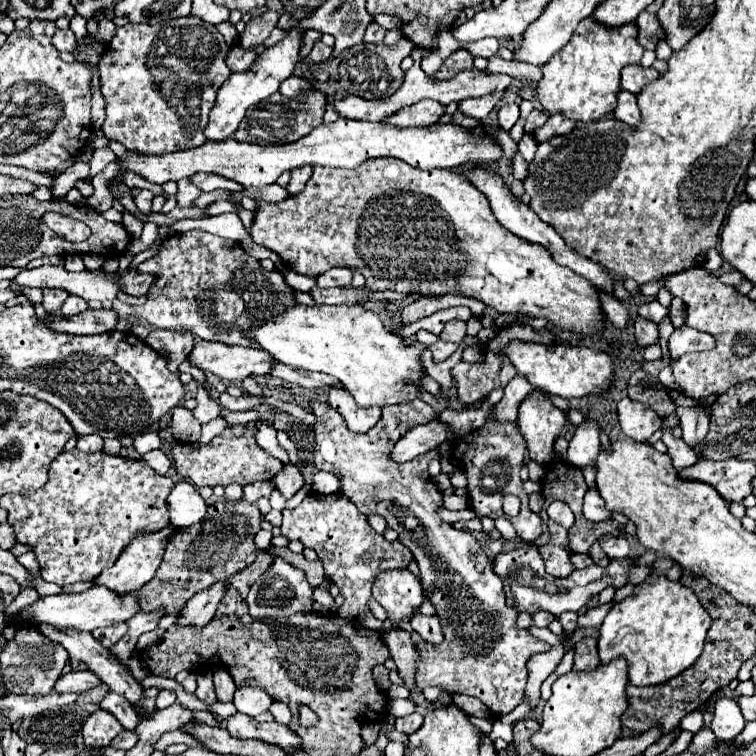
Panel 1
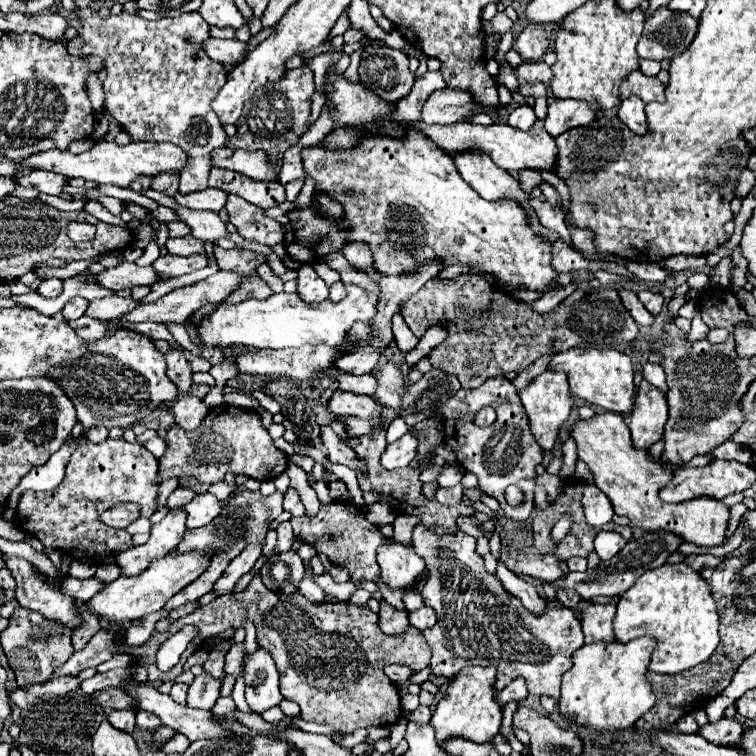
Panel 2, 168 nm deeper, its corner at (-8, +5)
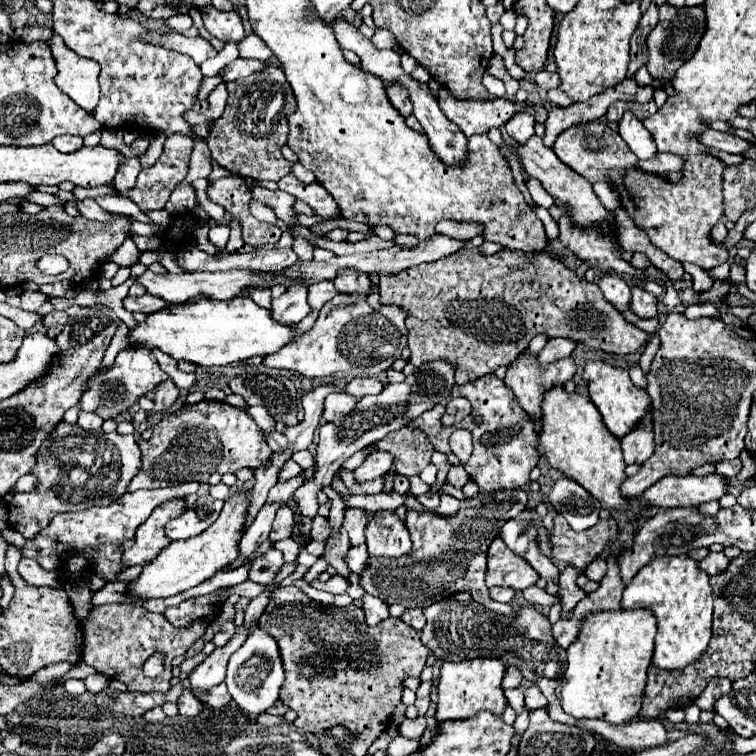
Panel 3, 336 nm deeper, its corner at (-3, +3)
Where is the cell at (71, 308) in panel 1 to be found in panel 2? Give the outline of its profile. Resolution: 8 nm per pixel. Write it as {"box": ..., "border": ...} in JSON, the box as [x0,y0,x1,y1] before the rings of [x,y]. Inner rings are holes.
{"box":[62,297,88,321],"border":[[[74,297],[66,303],[66,307],[62,309],[62,315],[64,315],[64,321],[72,321],[72,319],[78,319],[86,313],[88,309],[88,301],[82,299],[82,297]]]}

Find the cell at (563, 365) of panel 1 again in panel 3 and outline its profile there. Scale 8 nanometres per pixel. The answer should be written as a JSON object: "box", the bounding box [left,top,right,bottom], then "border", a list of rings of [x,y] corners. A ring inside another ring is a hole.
{"box":[583,359,651,437],"border":[[[587,359],[583,365],[583,381],[587,383],[589,389],[589,397],[595,403],[595,407],[599,409],[603,423],[607,425],[607,429],[615,435],[615,437],[623,437],[625,433],[629,433],[637,421],[647,413],[651,399],[649,395],[635,387],[629,379],[629,371],[623,367],[613,367],[601,359]]]}

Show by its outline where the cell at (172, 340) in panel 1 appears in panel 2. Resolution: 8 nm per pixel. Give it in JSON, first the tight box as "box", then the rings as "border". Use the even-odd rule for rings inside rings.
{"box":[166,347,192,393],"border":[[[172,347],[172,351],[166,357],[166,363],[168,363],[168,369],[166,369],[168,379],[178,387],[180,393],[188,393],[192,385],[192,371],[190,371],[188,359]]]}

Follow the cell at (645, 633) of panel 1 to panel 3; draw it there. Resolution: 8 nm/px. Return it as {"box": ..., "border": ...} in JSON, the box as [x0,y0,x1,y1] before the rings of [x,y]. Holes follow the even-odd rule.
{"box":[621,555,713,669],"border":[[[687,555],[659,557],[647,563],[625,587],[621,609],[649,609],[655,615],[659,623],[659,639],[655,639],[653,665],[659,669],[683,669],[707,651],[713,613],[711,583],[709,575],[699,569],[697,561]]]}

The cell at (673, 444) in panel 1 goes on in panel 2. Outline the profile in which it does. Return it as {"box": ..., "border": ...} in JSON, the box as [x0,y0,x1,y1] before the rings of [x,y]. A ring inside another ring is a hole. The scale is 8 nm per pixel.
{"box":[642,363,666,393],"border":[[[646,363],[644,369],[642,369],[642,373],[644,373],[644,379],[648,379],[652,385],[660,387],[660,391],[664,393],[664,389],[666,389],[666,373],[664,373],[664,369],[660,365]]]}

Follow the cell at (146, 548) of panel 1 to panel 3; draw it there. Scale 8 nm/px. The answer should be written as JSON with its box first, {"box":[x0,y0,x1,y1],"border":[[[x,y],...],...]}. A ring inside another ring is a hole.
{"box":[123,499,185,567],"border":[[[173,499],[157,507],[135,533],[135,545],[123,553],[123,565],[135,567],[151,561],[167,543],[165,523],[185,513],[185,499]]]}

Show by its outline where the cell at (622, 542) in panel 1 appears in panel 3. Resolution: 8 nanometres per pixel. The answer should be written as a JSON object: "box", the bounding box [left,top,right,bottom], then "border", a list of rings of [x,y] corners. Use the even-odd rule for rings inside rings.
{"box":[585,555,607,581],"border":[[[601,555],[585,569],[585,575],[593,581],[601,581],[605,573],[607,573],[607,557],[601,557]]]}

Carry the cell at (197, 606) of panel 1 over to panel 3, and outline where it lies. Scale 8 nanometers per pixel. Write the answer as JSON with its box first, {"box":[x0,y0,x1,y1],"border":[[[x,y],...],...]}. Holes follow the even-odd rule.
{"box":[239,503,285,557],"border":[[[273,503],[273,505],[263,505],[263,509],[259,511],[257,519],[253,521],[253,525],[245,531],[241,543],[239,543],[239,555],[241,557],[247,557],[247,555],[253,555],[259,545],[269,537],[269,531],[271,531],[271,523],[275,519],[275,511],[285,505],[285,503]]]}

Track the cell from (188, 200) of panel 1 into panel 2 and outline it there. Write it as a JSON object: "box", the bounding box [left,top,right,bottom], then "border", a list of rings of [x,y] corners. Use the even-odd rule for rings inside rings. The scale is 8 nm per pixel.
{"box":[68,7,228,195],"border":[[[76,7],[76,15],[80,19],[80,29],[78,29],[78,35],[68,41],[68,53],[72,55],[74,51],[78,51],[78,55],[98,55],[104,59],[106,111],[120,123],[120,127],[128,135],[132,135],[132,139],[138,139],[138,141],[154,139],[156,142],[174,143],[182,151],[186,151],[188,165],[180,173],[179,183],[179,191],[182,195],[206,189],[208,187],[206,181],[212,169],[210,153],[222,147],[228,139],[216,113],[212,113],[212,107],[210,107],[212,97],[216,97],[218,89],[222,89],[226,81],[226,71],[222,63],[208,61],[208,57],[204,57],[204,49],[200,49],[200,41],[210,37],[208,33],[210,25],[198,13],[180,15],[176,19],[146,21],[130,13],[100,17],[92,9]]]}

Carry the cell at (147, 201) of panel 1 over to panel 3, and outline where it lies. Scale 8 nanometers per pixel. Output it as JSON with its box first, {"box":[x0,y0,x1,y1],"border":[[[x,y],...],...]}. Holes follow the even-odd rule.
{"box":[114,157,142,192],"border":[[[131,157],[123,159],[123,165],[114,177],[114,186],[119,192],[131,189],[137,181],[137,176],[142,170],[140,159]]]}

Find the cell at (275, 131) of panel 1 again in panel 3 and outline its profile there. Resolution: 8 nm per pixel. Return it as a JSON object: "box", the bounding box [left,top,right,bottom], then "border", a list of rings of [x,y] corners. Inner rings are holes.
{"box":[207,65,295,181],"border":[[[267,65],[267,69],[253,73],[245,79],[227,83],[229,99],[223,115],[211,125],[211,133],[207,137],[213,159],[241,175],[249,175],[257,181],[279,181],[287,173],[291,173],[291,163],[281,155],[281,147],[287,143],[289,123],[287,117],[295,111],[295,95],[291,85],[285,79],[281,67]]]}

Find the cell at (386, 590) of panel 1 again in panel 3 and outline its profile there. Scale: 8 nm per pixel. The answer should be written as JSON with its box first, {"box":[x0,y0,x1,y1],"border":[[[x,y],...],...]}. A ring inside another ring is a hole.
{"box":[367,511,411,557],"border":[[[377,511],[367,523],[367,547],[373,557],[401,557],[411,551],[409,531],[395,511]]]}

